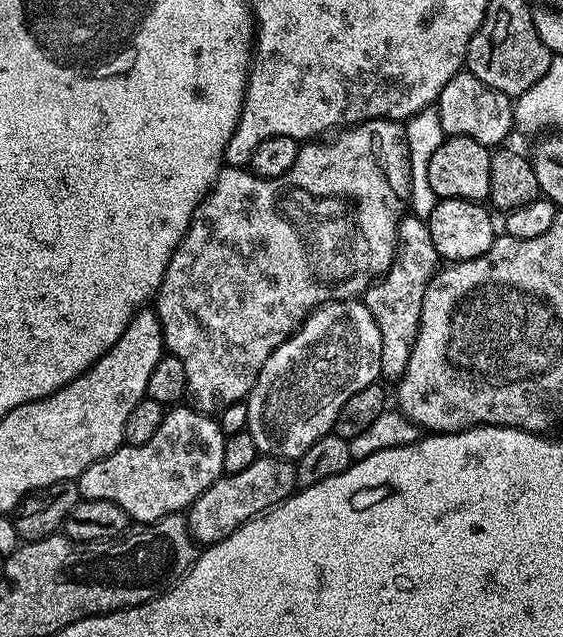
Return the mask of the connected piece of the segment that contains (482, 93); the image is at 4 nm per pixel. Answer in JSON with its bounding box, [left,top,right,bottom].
[436,72,515,148]

